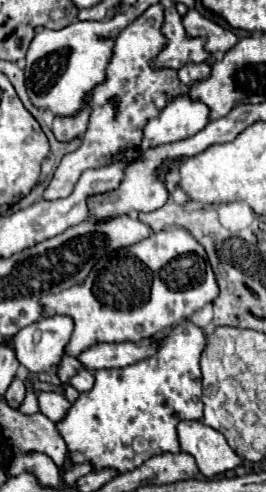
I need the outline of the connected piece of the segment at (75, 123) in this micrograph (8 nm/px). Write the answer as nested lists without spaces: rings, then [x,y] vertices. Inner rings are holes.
[[[84,108],[78,116],[54,118],[52,132],[54,132],[56,140],[58,142],[70,142],[70,140],[82,136],[86,132],[86,126],[88,126],[88,116],[90,116],[90,110]]]

